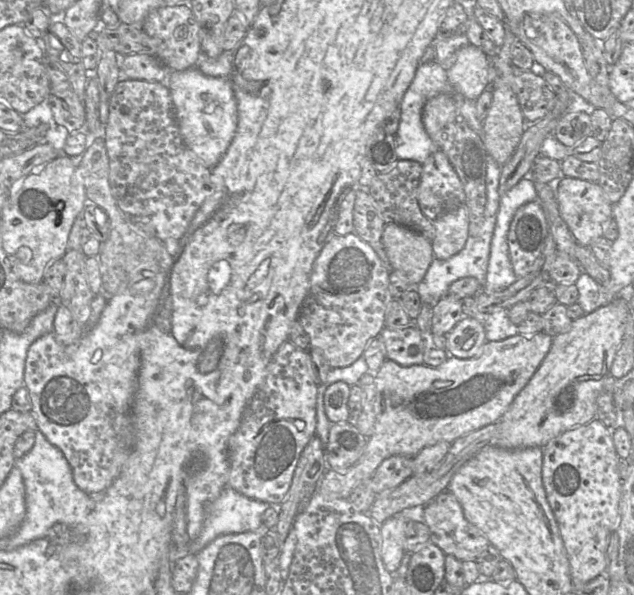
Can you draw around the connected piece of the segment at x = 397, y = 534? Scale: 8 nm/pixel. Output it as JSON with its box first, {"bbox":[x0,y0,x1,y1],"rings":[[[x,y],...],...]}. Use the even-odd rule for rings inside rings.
{"bbox":[379,508,422,573],"rings":[[[422,508],[405,509],[379,525],[382,536],[381,558],[390,573],[399,568],[406,553],[404,540],[407,524],[409,521],[422,521]]]}

